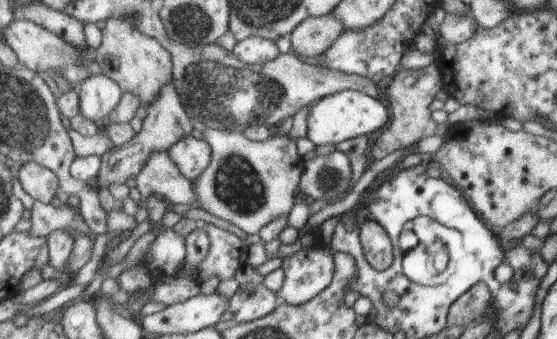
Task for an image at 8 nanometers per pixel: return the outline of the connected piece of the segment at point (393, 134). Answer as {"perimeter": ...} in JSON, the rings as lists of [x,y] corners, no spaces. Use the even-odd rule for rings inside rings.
{"perimeter":[[[436,63],[418,70],[401,70],[399,74],[396,74],[385,95],[388,103],[391,103],[392,121],[388,127],[384,128],[384,131],[374,136],[374,145],[371,149],[373,159],[382,159],[396,149],[409,152],[414,144],[418,144],[418,141],[424,137],[447,135],[451,130],[450,124],[432,123],[432,113],[430,113],[430,103],[441,92],[442,79],[440,79]]]}

